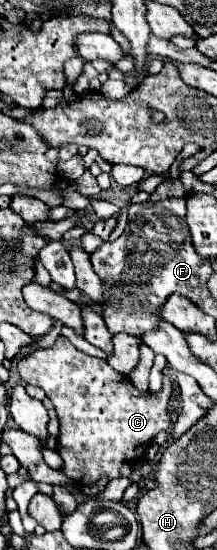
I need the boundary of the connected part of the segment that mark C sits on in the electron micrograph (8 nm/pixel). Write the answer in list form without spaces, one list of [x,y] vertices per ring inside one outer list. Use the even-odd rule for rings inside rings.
[[[59,336],[59,340],[51,348],[39,348],[21,358],[17,372],[23,382],[43,388],[47,398],[53,402],[59,416],[59,436],[55,450],[63,458],[61,472],[79,486],[93,486],[103,476],[109,480],[121,478],[121,466],[135,464],[139,458],[143,458],[153,438],[163,430],[169,432],[173,426],[169,414],[173,384],[169,378],[163,380],[163,388],[159,392],[139,392],[127,376],[117,374],[117,370],[113,370],[105,360],[79,352],[65,336]]]

